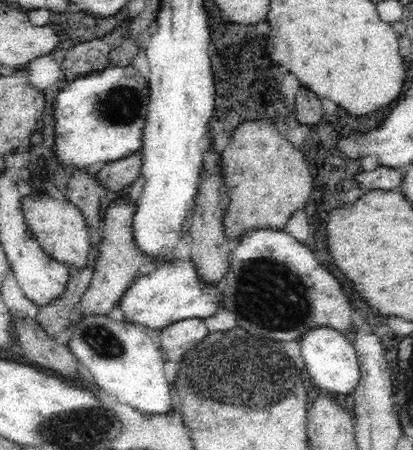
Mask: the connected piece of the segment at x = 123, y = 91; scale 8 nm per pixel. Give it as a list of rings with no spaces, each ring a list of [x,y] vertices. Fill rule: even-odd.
[[[109,66],[97,73],[87,73],[79,79],[74,79],[71,85],[65,85],[57,95],[55,101],[55,127],[54,141],[57,157],[65,165],[73,167],[89,167],[93,163],[105,163],[99,167],[97,178],[105,186],[105,191],[124,192],[139,175],[142,169],[142,156],[138,153],[142,147],[143,129],[147,121],[147,109],[150,92],[148,79],[139,75],[139,71],[129,66]]]

